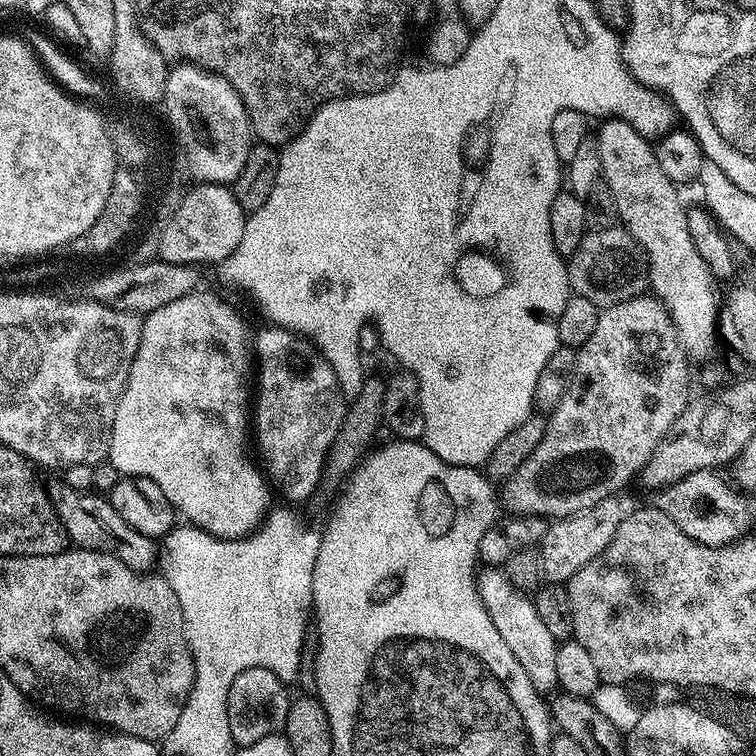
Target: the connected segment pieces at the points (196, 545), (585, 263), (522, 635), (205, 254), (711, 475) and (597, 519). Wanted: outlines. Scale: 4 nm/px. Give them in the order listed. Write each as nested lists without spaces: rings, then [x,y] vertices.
[[[275,510],[269,511],[266,519],[255,530],[235,539],[211,536],[204,529],[195,526],[180,527],[173,527],[172,531],[163,537],[164,554],[162,550],[162,560],[164,556],[164,569],[162,569],[162,575],[164,579],[170,582],[174,594],[178,594],[178,602],[182,606],[182,614],[186,612],[236,612],[236,624],[228,624],[228,636],[224,636],[224,640],[228,640],[228,644],[224,644],[224,660],[228,660],[228,664],[220,664],[220,656],[216,656],[216,660],[212,660],[212,664],[208,664],[208,676],[220,676],[220,672],[232,672],[232,676],[228,676],[228,680],[234,682],[234,678],[238,678],[238,674],[242,674],[242,670],[265,668],[273,672],[279,680],[291,682],[300,672],[300,663],[304,660],[304,639],[307,638],[308,632],[310,636],[312,583],[314,582],[315,562],[320,550],[321,533],[317,530],[315,532],[312,528],[307,528],[294,513],[275,512]]]
[[[623,226],[598,228],[585,232],[582,243],[578,245],[578,250],[574,250],[574,254],[567,261],[567,266],[571,291],[582,298],[590,298],[590,302],[594,302],[601,310],[614,306],[618,302],[626,302],[636,296],[645,295],[650,288],[648,257],[645,256],[640,243]]]
[[[488,566],[485,572],[475,577],[476,589],[480,592],[480,600],[486,606],[486,614],[490,614],[490,622],[494,622],[494,630],[502,634],[506,646],[510,646],[510,654],[518,658],[522,670],[530,678],[530,682],[538,690],[557,687],[558,666],[556,665],[556,650],[558,642],[546,630],[542,618],[538,618],[533,597],[520,591],[508,581],[508,575],[499,567]]]
[[[209,184],[198,192],[192,193],[184,207],[177,213],[172,225],[164,233],[163,251],[168,264],[212,264],[219,266],[242,242],[242,230],[246,213],[236,200],[235,191],[222,184]]]
[[[713,469],[694,471],[680,480],[659,487],[650,500],[651,505],[657,512],[666,514],[684,536],[699,544],[718,548],[732,543],[741,535],[740,520],[744,510],[735,492],[718,475]]]
[[[609,498],[576,512],[573,516],[562,516],[549,523],[546,534],[538,545],[545,581],[563,585],[571,576],[578,574],[586,562],[598,558],[598,554],[610,546],[626,515],[625,509],[620,509],[618,501],[619,499]]]

